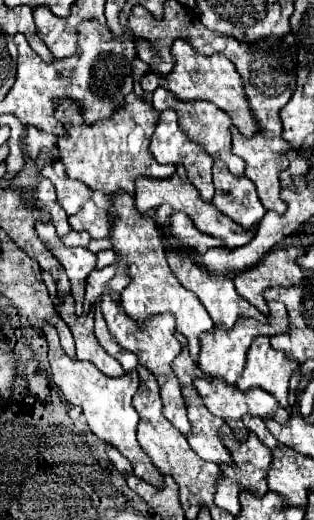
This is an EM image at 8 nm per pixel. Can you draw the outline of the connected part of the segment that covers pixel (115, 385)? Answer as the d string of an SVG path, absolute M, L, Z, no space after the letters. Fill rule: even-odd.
M100 299L96 302L94 307L94 333L98 340L98 343L108 351L108 355L112 355L114 359L120 361L120 365L124 367L126 375L124 377L109 377L101 373L94 364L89 361L73 360L60 347L60 341L58 341L58 333L52 325L44 325L44 335L48 339L48 361L50 361L50 371L52 371L52 379L54 383L60 387L60 391L64 393L66 401L72 405L80 406L82 414L86 417L92 433L102 439L104 443L116 447L130 463L132 463L132 469L134 473L144 479L146 483L162 489L164 485L164 475L156 469L156 465L150 461L150 457L144 453L144 449L138 445L138 439L136 439L136 429L138 429L138 413L132 405L132 399L138 391L138 365L134 365L134 353L121 349L116 343L112 343L112 337L107 323L103 317Z

